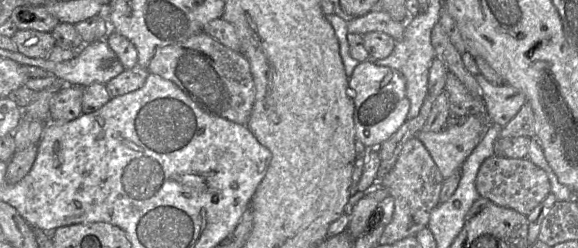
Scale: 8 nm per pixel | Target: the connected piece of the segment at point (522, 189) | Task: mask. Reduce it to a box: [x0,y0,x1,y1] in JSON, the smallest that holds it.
[475,155,550,216]

